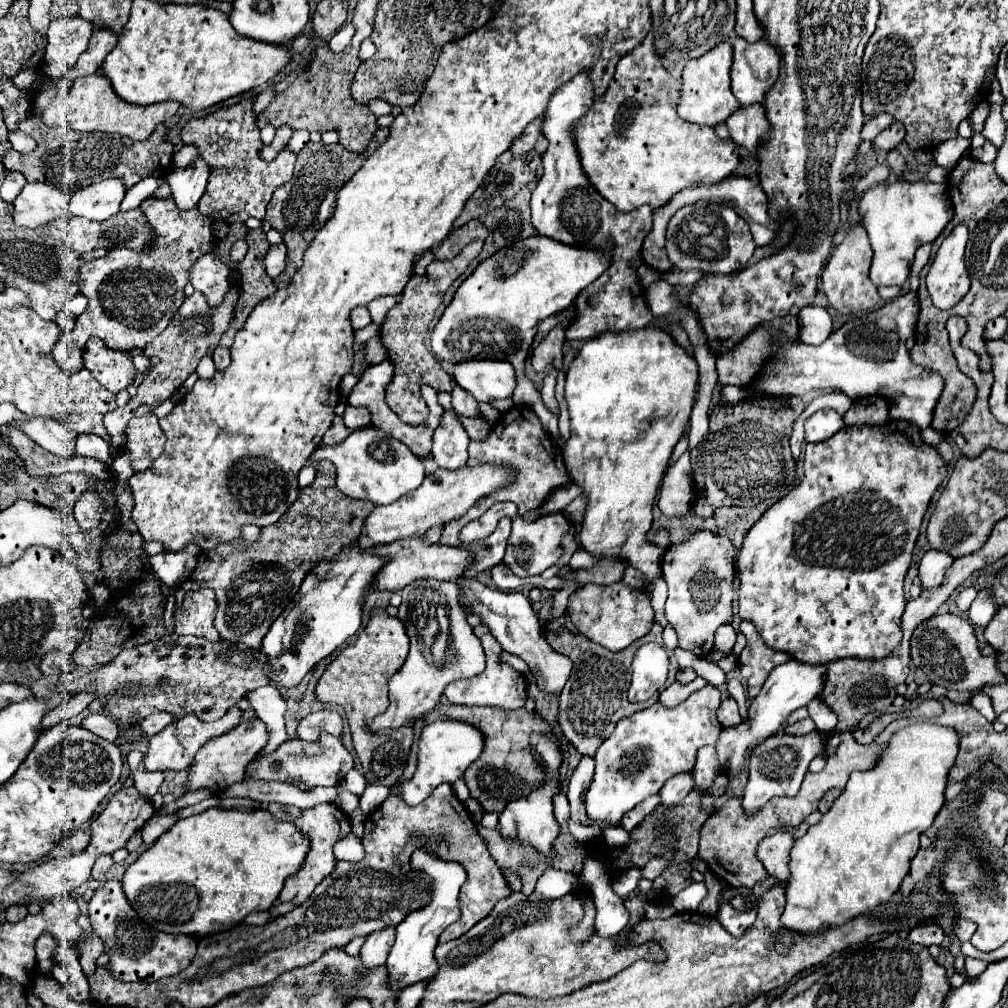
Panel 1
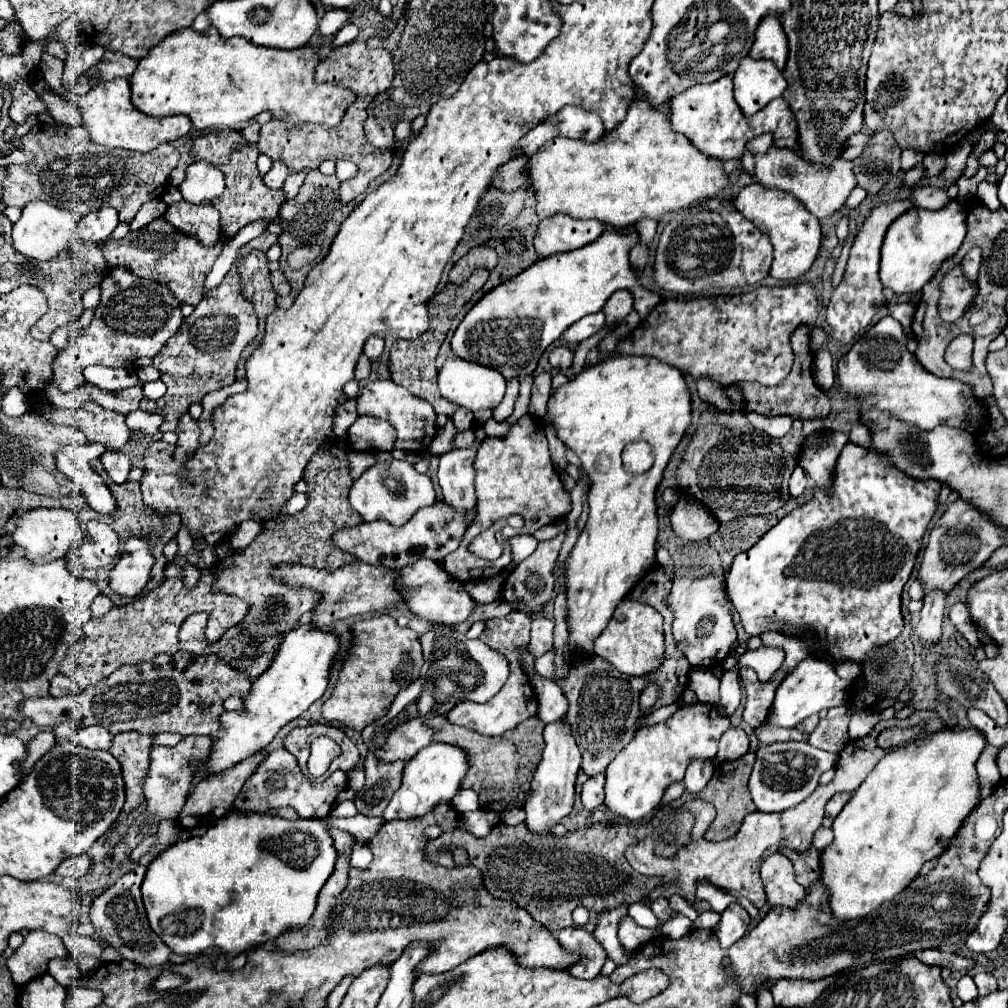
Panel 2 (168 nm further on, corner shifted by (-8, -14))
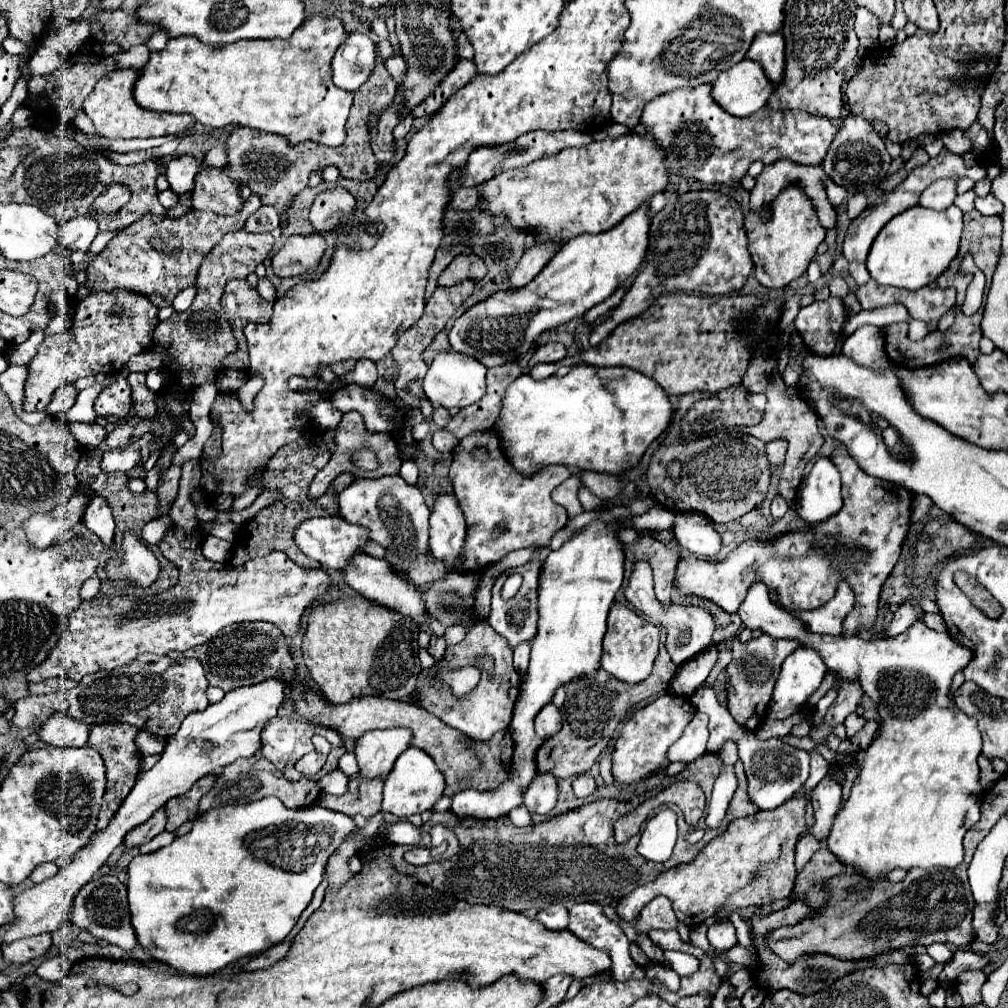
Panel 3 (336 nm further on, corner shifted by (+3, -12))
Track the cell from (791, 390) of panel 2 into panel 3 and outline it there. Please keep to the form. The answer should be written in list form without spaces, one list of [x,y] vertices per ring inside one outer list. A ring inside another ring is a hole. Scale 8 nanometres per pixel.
[[[770,355],[770,359],[752,359],[742,383],[752,391],[752,393],[764,393],[768,397],[768,411],[764,413],[764,419],[756,427],[742,427],[744,433],[750,433],[758,437],[764,443],[770,443],[774,439],[784,439],[788,441],[788,453],[786,461],[782,467],[780,483],[778,483],[778,495],[782,495],[788,501],[788,507],[794,505],[800,481],[802,481],[802,471],[812,457],[818,455],[824,439],[818,431],[818,417],[814,409],[808,407],[808,403],[802,399],[798,387],[786,387],[780,373],[778,373],[778,361],[776,357]]]

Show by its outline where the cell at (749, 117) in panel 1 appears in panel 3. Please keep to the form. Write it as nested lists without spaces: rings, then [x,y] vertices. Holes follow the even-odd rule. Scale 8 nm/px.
[[[776,161],[776,165],[766,165],[764,171],[762,171],[762,173],[758,175],[758,179],[756,179],[756,187],[750,191],[750,209],[752,209],[754,213],[760,213],[760,217],[762,217],[764,221],[768,221],[768,219],[770,219],[768,209],[770,209],[770,203],[776,199],[776,195],[778,195],[782,189],[786,189],[788,185],[798,185],[798,187],[814,201],[822,227],[826,227],[826,229],[836,229],[838,215],[836,215],[834,207],[830,205],[830,201],[828,201],[828,197],[826,197],[826,191],[824,191],[824,187],[822,187],[822,183],[820,183],[822,175],[824,175],[824,169],[822,169],[820,165],[792,165],[792,161]]]

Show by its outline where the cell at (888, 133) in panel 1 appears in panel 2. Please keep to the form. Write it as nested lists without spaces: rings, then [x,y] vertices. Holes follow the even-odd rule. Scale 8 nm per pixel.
[[[889,131],[873,135],[867,151],[855,159],[855,175],[859,187],[875,195],[897,171],[901,161],[901,147]]]

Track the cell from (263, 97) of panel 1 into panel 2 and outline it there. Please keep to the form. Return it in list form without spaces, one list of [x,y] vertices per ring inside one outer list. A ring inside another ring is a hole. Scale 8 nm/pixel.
[[[251,119],[251,121],[243,127],[241,133],[243,133],[243,137],[245,137],[247,143],[255,143],[255,141],[259,139],[259,127],[261,127],[261,125],[259,125],[255,119]]]

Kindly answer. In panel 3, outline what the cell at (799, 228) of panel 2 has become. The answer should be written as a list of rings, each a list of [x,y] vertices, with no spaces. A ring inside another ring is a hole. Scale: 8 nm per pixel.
[[[790,185],[776,197],[772,203],[772,219],[768,223],[762,223],[760,215],[750,211],[746,217],[746,233],[756,277],[764,287],[770,289],[782,289],[790,281],[798,279],[806,271],[810,259],[816,255],[816,247],[826,237],[826,229],[818,221],[814,203],[796,185]]]

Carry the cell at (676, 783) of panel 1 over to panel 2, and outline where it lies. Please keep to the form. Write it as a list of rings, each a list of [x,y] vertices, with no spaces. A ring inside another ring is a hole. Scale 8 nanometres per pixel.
[[[707,761],[707,763],[691,763],[691,767],[687,767],[687,773],[685,773],[685,791],[691,793],[691,795],[697,795],[699,791],[703,791],[703,787],[709,783],[709,779],[713,777],[713,771],[715,771],[715,763],[713,761]]]

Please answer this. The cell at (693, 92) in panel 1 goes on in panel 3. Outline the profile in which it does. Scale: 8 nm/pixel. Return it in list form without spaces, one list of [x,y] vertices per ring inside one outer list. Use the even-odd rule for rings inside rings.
[[[700,85],[694,89],[676,89],[664,93],[650,101],[644,107],[640,123],[646,131],[652,133],[656,143],[664,149],[666,169],[676,173],[680,179],[696,179],[706,185],[738,185],[746,175],[752,161],[762,161],[764,165],[776,163],[778,159],[790,159],[798,165],[820,165],[832,137],[836,135],[836,127],[828,117],[810,115],[804,111],[770,111],[768,107],[760,109],[760,113],[752,113],[752,117],[732,117],[716,101],[710,97],[710,85]]]

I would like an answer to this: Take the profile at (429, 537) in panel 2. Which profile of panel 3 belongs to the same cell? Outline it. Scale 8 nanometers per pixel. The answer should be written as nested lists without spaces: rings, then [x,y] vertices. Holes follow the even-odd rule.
[[[334,515],[334,517],[320,517],[320,519],[302,521],[294,529],[294,541],[306,557],[318,561],[322,567],[342,569],[344,565],[348,565],[352,555],[360,553],[360,545],[364,545],[368,541],[368,535],[366,535],[366,529],[360,529],[358,525],[350,525],[342,517]]]

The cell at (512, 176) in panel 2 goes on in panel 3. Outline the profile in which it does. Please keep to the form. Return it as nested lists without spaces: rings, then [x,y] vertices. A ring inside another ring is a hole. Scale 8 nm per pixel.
[[[456,189],[452,191],[452,199],[448,203],[448,209],[474,209],[480,203],[480,191],[476,189]]]

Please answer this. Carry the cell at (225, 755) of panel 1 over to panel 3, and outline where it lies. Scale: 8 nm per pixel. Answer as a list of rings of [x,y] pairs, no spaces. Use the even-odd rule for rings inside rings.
[[[202,777],[200,781],[196,781],[196,785],[192,785],[192,789],[180,797],[174,797],[166,803],[166,831],[176,831],[182,823],[196,819],[196,809],[198,809],[198,801],[204,793],[208,793],[208,789],[214,785],[216,777]]]

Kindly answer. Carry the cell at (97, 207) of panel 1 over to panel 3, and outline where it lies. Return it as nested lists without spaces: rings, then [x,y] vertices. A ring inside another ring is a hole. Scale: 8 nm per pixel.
[[[76,217],[60,229],[58,245],[70,251],[76,249],[86,251],[96,235],[98,235],[98,223],[92,217]]]

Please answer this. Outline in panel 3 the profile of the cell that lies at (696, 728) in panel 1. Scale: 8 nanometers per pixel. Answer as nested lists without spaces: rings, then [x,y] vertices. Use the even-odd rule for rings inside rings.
[[[662,695],[650,705],[638,709],[618,731],[618,739],[614,743],[612,753],[612,775],[620,783],[638,783],[652,773],[668,767],[668,749],[676,739],[682,737],[684,727],[694,717],[696,709],[692,707],[692,701],[688,697],[680,695]]]

